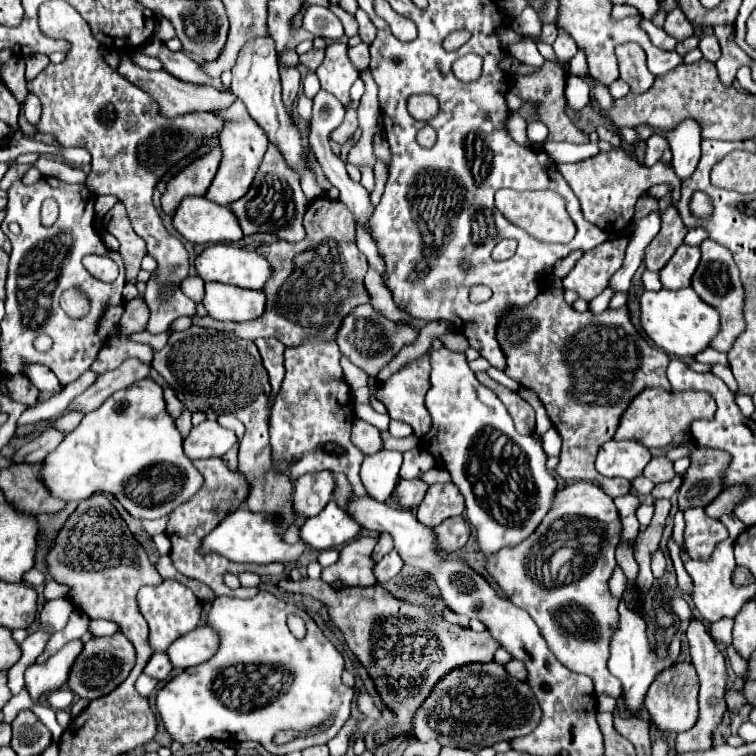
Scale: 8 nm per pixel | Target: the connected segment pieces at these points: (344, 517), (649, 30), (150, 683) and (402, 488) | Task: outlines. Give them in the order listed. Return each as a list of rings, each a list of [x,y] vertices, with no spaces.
[[[329,501],[319,515],[307,519],[301,529],[301,537],[313,549],[323,551],[345,545],[347,541],[357,537],[359,531],[361,525],[353,517],[349,517],[349,513],[335,501]]]
[[[641,19],[641,25],[639,25],[641,29],[645,29],[645,33],[649,35],[649,39],[651,39],[651,43],[655,45],[655,47],[659,47],[659,49],[665,49],[665,51],[671,51],[671,49],[675,49],[675,39],[673,37],[669,37],[663,29],[659,29],[659,27],[655,27],[651,21],[647,21],[647,19]]]
[[[141,675],[139,679],[137,679],[137,683],[135,683],[135,687],[137,687],[137,691],[141,693],[141,695],[151,695],[153,693],[153,689],[159,685],[159,681],[157,679],[153,679],[153,677],[149,677],[149,675]]]
[[[401,479],[399,485],[393,491],[393,499],[401,505],[401,507],[417,507],[421,503],[421,499],[427,493],[427,483],[421,479]]]

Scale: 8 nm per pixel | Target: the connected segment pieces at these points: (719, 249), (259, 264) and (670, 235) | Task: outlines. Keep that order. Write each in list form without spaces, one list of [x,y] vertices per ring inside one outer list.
[[[705,239],[701,243],[701,263],[693,275],[693,289],[705,303],[711,303],[721,313],[721,331],[713,339],[711,347],[717,351],[729,351],[733,347],[737,335],[741,335],[741,331],[745,331],[745,311],[743,311],[745,289],[743,289],[737,265],[733,263],[729,249],[725,249],[723,245],[719,245],[711,239]]]
[[[209,245],[197,259],[195,269],[203,281],[221,281],[245,289],[263,289],[271,277],[271,265],[257,251],[233,245]]]
[[[669,207],[665,213],[661,213],[661,231],[647,247],[645,255],[647,267],[651,271],[661,271],[667,265],[667,261],[673,257],[677,247],[683,243],[687,231],[689,229],[683,225],[675,207]]]

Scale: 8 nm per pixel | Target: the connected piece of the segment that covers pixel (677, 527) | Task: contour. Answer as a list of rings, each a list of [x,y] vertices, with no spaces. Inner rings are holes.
[[[679,510],[675,515],[672,538],[681,547],[681,551],[685,551],[684,537],[683,537],[685,529],[685,521],[682,519],[683,519],[683,511]]]

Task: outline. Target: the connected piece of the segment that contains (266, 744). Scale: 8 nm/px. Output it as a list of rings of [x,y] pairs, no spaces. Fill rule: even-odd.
[[[261,589],[253,599],[215,597],[211,611],[207,613],[207,625],[221,637],[219,651],[209,661],[177,673],[157,693],[159,715],[175,741],[255,741],[271,755],[287,755],[329,743],[339,733],[351,715],[355,691],[341,683],[345,667],[343,655],[323,635],[305,609],[285,603]],[[291,613],[305,619],[307,633],[303,639],[297,639],[287,627],[287,615]],[[329,713],[335,713],[329,731],[295,739],[287,745],[273,745],[273,735],[277,731],[307,731],[325,721]]]

